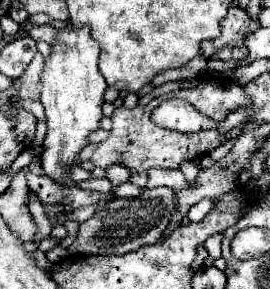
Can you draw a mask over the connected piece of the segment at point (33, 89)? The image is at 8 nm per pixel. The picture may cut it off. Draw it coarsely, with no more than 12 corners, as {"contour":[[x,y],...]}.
{"contour":[[37,53],[25,69],[21,99],[41,97],[41,71],[45,57]]}

